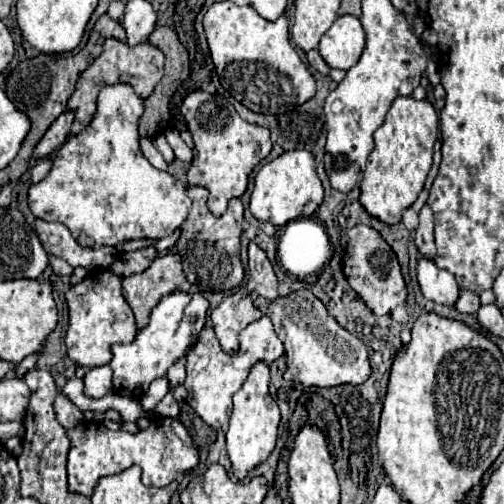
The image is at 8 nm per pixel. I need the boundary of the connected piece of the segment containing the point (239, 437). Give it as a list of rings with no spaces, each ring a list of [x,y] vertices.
[[[259,361],[253,365],[243,387],[233,395],[233,415],[227,429],[227,453],[233,465],[233,475],[237,479],[245,479],[251,469],[255,469],[271,455],[277,441],[279,421],[279,407],[269,395],[269,367]]]

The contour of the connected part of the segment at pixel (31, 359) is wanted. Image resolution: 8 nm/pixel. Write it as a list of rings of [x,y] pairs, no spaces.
[[[39,353],[25,357],[25,359],[15,367],[15,375],[17,375],[17,377],[23,377],[27,371],[31,371],[31,369],[35,367],[35,363],[37,363],[37,357],[39,357]]]

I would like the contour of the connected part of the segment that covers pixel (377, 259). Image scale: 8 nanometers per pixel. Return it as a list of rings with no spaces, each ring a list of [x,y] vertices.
[[[355,225],[341,241],[343,245],[343,273],[351,289],[365,301],[375,315],[389,315],[395,307],[407,303],[407,285],[401,275],[399,261],[383,237],[369,225]]]

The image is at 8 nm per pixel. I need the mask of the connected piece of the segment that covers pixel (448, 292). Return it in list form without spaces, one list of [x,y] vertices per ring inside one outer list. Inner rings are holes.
[[[423,257],[417,265],[417,279],[425,299],[455,307],[459,297],[459,285],[449,271],[439,269],[433,261]]]

